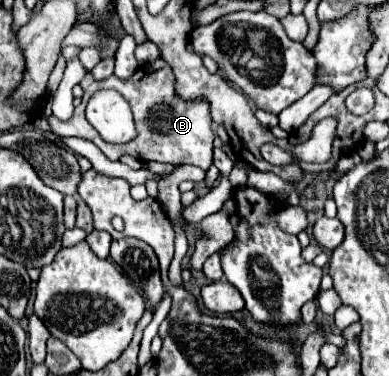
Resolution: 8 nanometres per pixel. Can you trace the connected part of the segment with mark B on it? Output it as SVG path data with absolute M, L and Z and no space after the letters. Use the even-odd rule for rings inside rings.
M158 58L150 64L140 66L132 78L122 80L116 76L108 76L104 80L96 80L90 72L86 72L86 76L80 82L84 96L82 96L82 104L74 110L74 116L66 122L58 120L58 118L48 118L50 122L50 130L56 136L68 138L68 136L76 136L76 138L84 138L94 142L110 160L120 160L124 154L130 154L134 158L138 158L140 162L166 162L166 164L192 164L192 166L200 166L202 170L208 170L212 166L214 160L214 130L212 130L212 122L210 122L210 112L206 102L198 100L198 102L182 102L176 94L174 94L174 76L170 66ZM102 88L116 88L120 90L120 94L124 94L124 98L130 102L130 108L134 112L136 118L136 126L138 126L138 138L134 138L134 142L128 144L108 144L102 140L102 136L94 130L94 126L86 120L84 116L84 108L90 100L90 96L96 90Z

